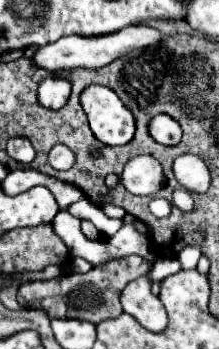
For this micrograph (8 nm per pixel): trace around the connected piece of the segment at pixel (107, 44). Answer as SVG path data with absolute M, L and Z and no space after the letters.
M133 25L129 29L121 29L121 33L111 33L109 37L63 37L55 43L49 43L45 47L37 47L35 55L31 57L33 65L37 69L45 69L49 73L59 73L59 71L71 71L71 69L101 69L105 65L109 65L111 61L127 55L133 49L141 49L141 47L149 47L149 45L157 45L159 41L163 41L165 35L157 29L151 29L147 25Z

